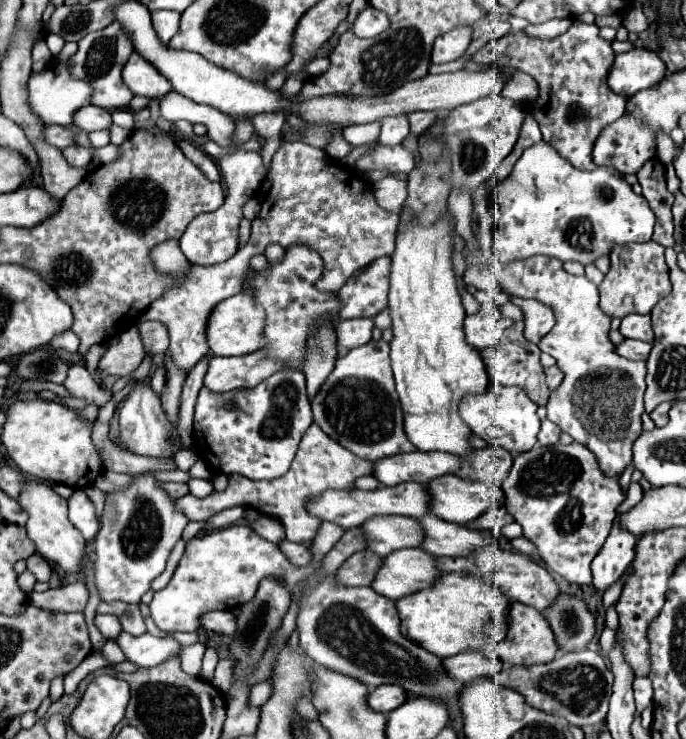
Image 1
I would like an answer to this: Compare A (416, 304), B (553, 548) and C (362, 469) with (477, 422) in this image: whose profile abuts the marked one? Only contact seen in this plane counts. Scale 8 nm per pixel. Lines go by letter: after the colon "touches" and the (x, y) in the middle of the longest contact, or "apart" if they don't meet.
A: touches (460, 401)
B: touches (527, 450)
C: apart

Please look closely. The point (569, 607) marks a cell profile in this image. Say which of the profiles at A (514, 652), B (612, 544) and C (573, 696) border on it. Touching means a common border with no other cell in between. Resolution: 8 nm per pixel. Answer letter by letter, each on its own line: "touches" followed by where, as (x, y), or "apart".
A: touches (552, 631)
B: apart
C: touches (572, 651)

